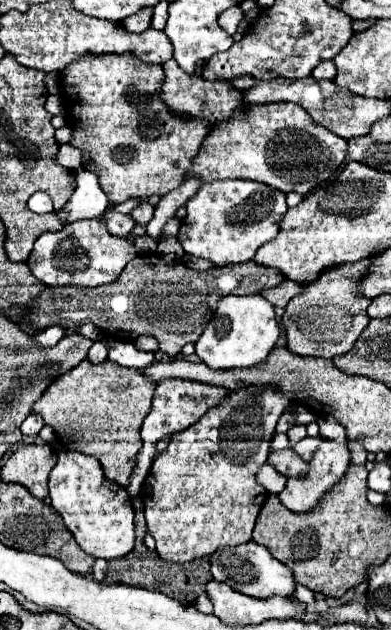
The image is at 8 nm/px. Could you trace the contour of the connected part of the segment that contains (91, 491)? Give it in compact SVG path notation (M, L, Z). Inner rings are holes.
M58 452L58 462L50 472L52 508L62 516L66 528L74 534L80 548L96 558L114 560L134 548L134 508L126 490L106 480L102 466L94 456L82 452Z

